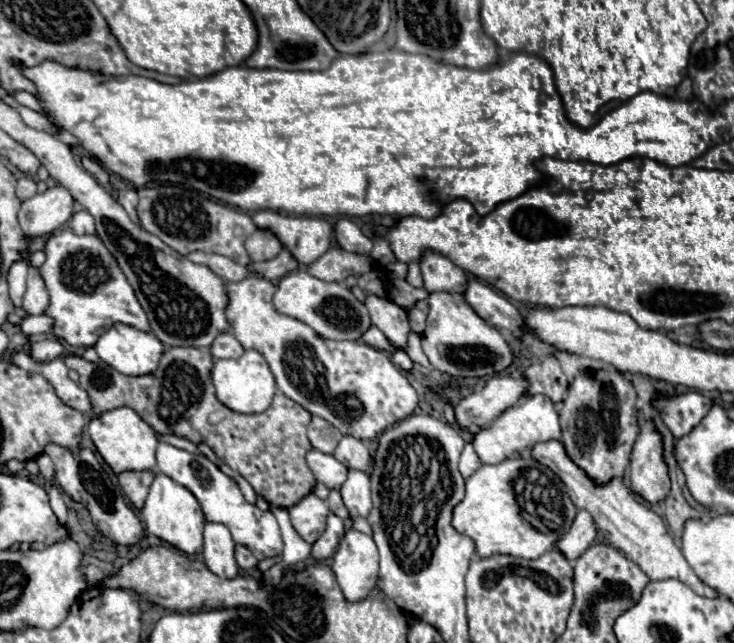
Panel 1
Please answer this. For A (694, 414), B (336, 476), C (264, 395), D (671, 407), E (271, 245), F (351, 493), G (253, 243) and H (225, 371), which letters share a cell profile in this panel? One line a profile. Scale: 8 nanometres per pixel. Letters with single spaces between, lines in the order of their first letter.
A D
B
C H
E G
F

